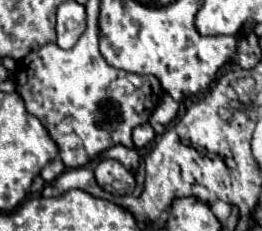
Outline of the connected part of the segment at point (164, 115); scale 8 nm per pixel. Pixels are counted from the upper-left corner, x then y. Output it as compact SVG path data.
M159 105L153 111L149 123L151 125L169 125L175 119L175 115L177 115L177 105Z

